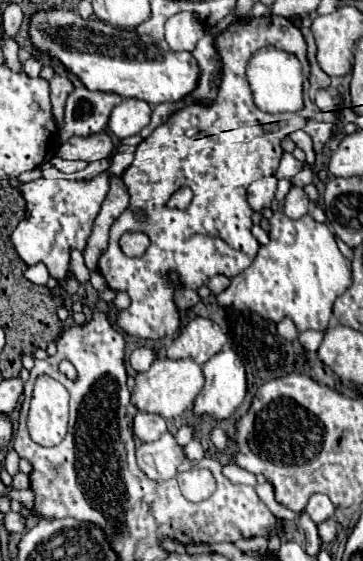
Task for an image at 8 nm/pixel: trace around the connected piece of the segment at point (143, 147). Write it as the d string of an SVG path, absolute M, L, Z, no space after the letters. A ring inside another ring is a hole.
M282 16L240 18L216 36L216 50L222 58L216 100L206 106L202 102L194 102L182 110L176 110L166 124L158 126L152 136L138 144L134 162L122 174L122 180L130 192L130 206L110 228L108 248L98 260L98 270L108 282L108 288L114 292L126 292L132 300L126 310L116 314L116 328L120 332L144 340L174 336L180 328L180 314L174 302L178 288L200 288L216 274L224 274L228 278L238 276L258 254L260 244L250 232L252 210L246 202L246 188L258 178L274 176L282 158L282 138L302 128L306 118L314 118L320 112L314 102L306 98L306 94L304 108L298 112L298 116L304 118L278 118L278 114L262 112L254 104L252 90L246 80L246 66L254 52L262 46L274 46L282 52L294 54L304 70L304 92L310 88L310 66L300 28ZM270 122L276 122L278 130L266 132L264 126L254 126ZM184 186L194 192L190 206L186 210L168 208L166 204L170 196ZM132 208L144 208L148 220L134 220ZM126 232L144 232L150 238L150 246L144 256L128 258L120 250L118 238ZM194 234L222 238L224 246L194 246ZM170 270L178 272L176 276L182 286L168 286Z

